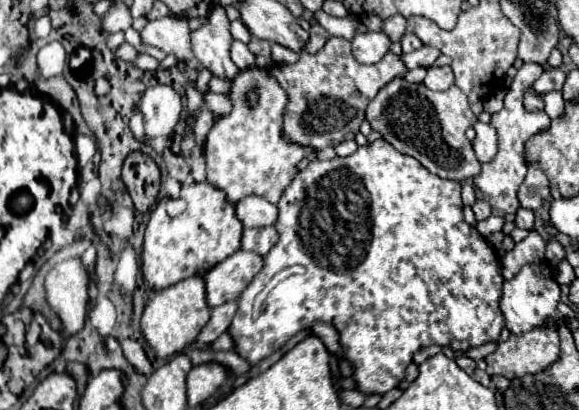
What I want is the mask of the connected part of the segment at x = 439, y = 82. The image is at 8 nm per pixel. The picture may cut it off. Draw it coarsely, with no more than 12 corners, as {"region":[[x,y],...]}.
{"region":[[430,66],[426,88],[446,90],[454,84],[450,66]]}

